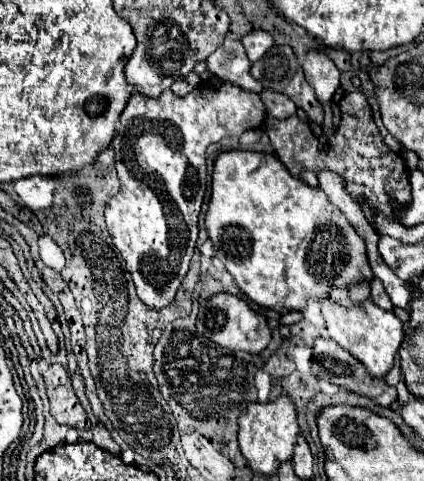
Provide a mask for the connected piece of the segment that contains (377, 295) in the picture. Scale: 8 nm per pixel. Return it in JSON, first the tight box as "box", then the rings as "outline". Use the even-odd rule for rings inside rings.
{"box":[370,279,394,311],"outline":[[[374,279],[370,283],[370,299],[372,299],[372,303],[376,303],[384,311],[392,311],[392,307],[394,307],[392,301],[390,301],[390,297],[384,291],[384,285],[382,285],[380,279]]]}

